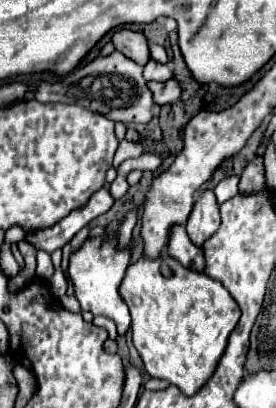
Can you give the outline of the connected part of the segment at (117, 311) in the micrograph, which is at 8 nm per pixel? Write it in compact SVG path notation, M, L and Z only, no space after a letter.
M103 237L87 239L77 253L71 255L69 261L69 277L75 287L75 297L81 303L83 311L91 311L93 315L103 315L115 321L119 335L125 335L131 325L131 317L123 299L119 299L119 283L123 281L125 269L131 259L131 249L117 251L117 239L111 243L103 243Z

